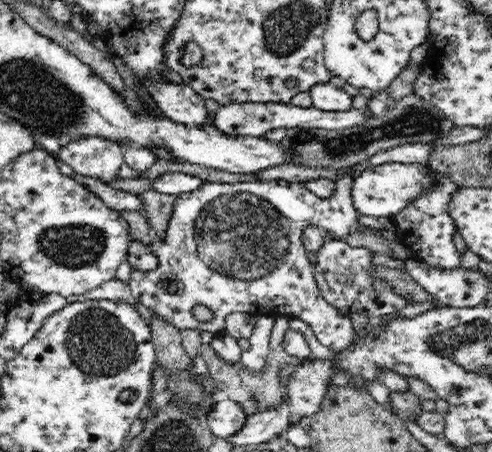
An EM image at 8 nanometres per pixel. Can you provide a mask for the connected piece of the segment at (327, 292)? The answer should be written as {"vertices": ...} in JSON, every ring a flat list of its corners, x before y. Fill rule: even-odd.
{"vertices":[[329,240,316,251,314,276,317,285,321,288,322,296,333,307,337,307,343,315,355,312,369,318,378,318,379,315,389,315,407,305,407,300,393,292,391,287,381,285,379,281,373,283,367,275,371,269,371,253,367,249,349,247,346,240]]}

